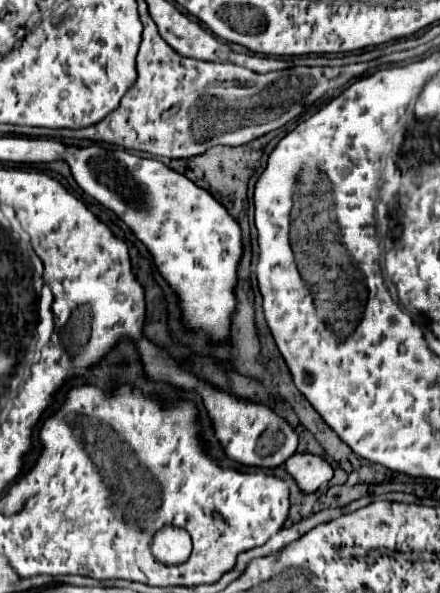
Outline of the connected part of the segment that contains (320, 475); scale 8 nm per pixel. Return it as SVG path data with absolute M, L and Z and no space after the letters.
M293 455L285 461L285 469L295 479L301 493L315 493L333 477L331 465L317 455Z

